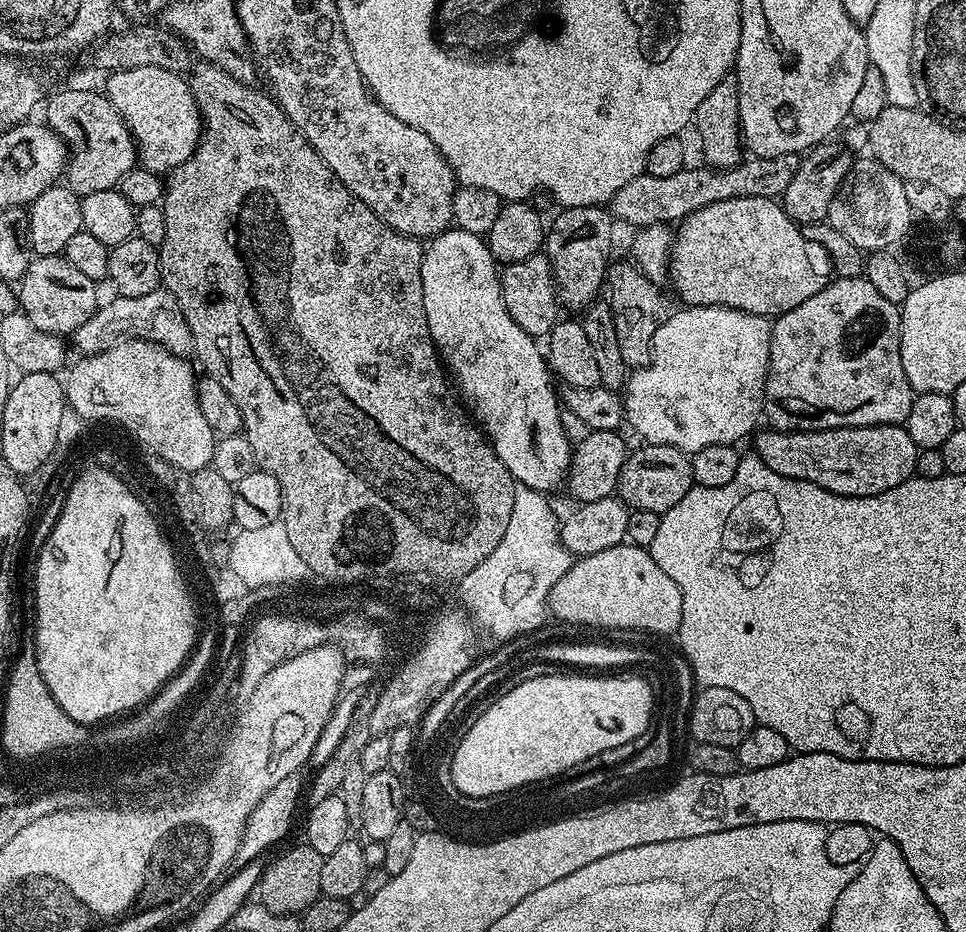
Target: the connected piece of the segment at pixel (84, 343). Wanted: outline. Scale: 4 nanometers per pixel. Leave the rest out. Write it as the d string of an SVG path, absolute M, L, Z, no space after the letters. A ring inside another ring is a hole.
M164 287L155 288L150 294L142 294L142 298L113 295L111 299L109 304L101 303L89 320L82 322L82 326L78 326L74 333L80 356L93 356L123 339L149 340L161 344L175 356L188 358L193 355L196 343L190 334L190 326L174 294L170 294Z

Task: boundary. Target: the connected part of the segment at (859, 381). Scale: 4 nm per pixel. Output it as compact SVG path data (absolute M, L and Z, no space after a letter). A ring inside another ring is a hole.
M842 276L833 278L825 288L818 290L814 298L806 298L802 306L794 306L786 314L771 321L770 358L768 359L768 376L764 379L764 416L771 427L782 432L817 432L831 428L861 428L879 424L903 425L910 414L914 393L910 382L906 382L906 370L902 370L900 353L900 310L897 305L886 302L878 290L864 276Z

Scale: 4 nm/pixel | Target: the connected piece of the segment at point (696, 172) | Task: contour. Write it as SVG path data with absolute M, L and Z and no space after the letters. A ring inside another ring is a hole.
M791 152L781 156L744 158L732 168L686 166L678 174L670 174L667 178L641 174L626 182L626 186L614 194L610 201L610 212L619 223L621 220L624 224L633 224L633 229L639 230L651 224L671 225L694 214L694 210L702 210L702 206L726 202L730 198L780 198L783 197L786 186L790 186L790 178L794 178L800 161L801 157Z

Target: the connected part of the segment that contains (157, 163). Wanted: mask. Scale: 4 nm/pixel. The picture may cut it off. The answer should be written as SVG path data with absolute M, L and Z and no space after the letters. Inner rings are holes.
M134 66L113 71L107 78L106 95L136 143L139 167L157 174L171 174L191 158L200 145L202 121L191 83L181 73L159 66Z

